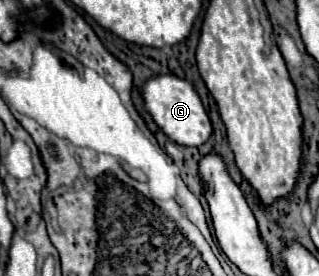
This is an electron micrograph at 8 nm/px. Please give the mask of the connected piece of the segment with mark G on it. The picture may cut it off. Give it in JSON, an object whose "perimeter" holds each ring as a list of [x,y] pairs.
{"perimeter":[[[157,75],[143,85],[143,99],[145,99],[147,111],[153,113],[155,123],[175,143],[197,147],[197,145],[203,145],[205,141],[209,141],[209,137],[213,133],[213,125],[211,125],[211,119],[201,103],[197,91],[193,89],[193,85],[189,81],[173,77],[173,75]]]}

